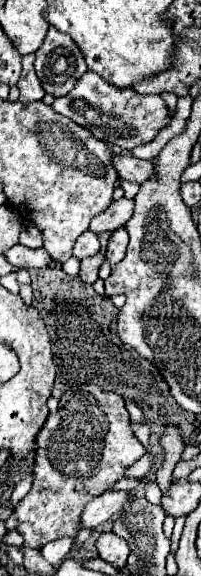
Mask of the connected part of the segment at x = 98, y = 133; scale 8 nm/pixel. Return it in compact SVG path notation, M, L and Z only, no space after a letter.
M84 73L70 95L52 103L54 111L70 117L74 123L88 129L94 137L120 149L134 149L136 145L150 143L158 131L170 125L172 113L168 111L160 95L138 95L132 89L114 89L108 81L102 81L98 73Z

